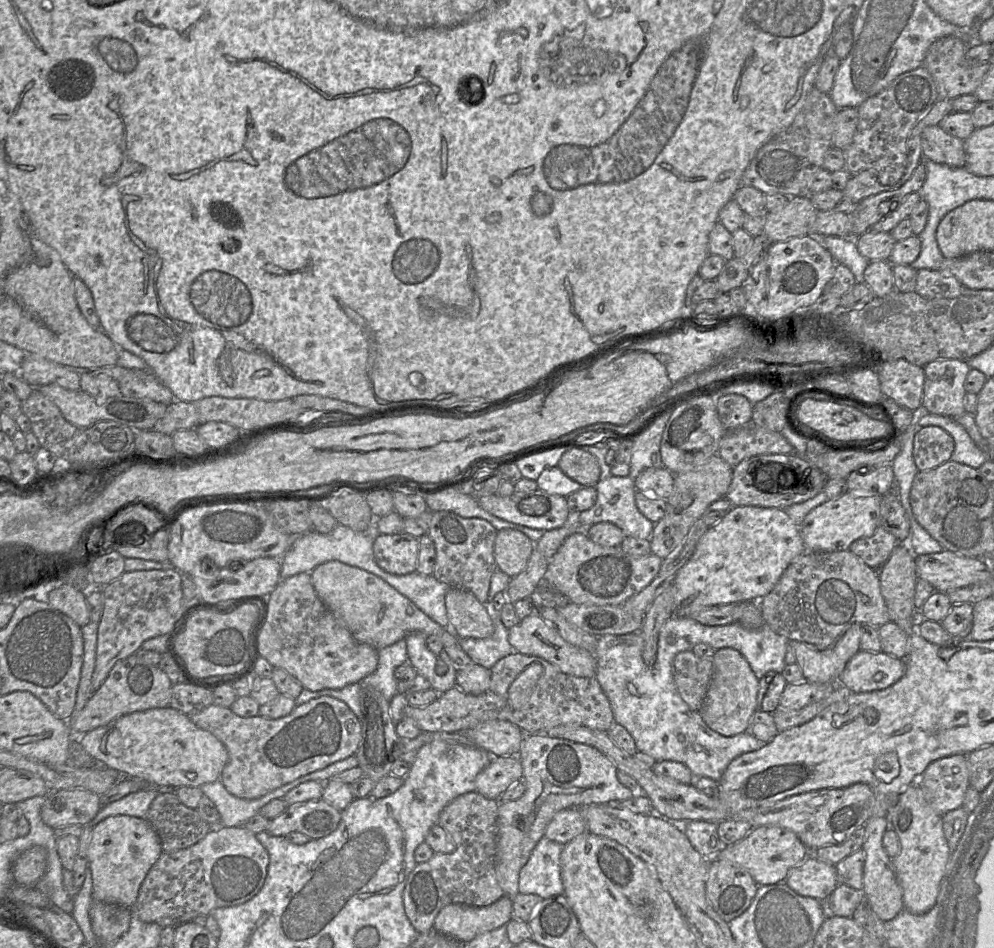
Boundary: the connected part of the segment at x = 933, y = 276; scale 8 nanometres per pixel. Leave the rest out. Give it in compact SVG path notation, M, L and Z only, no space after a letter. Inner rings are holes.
M917 270L915 291L924 298L956 298L962 295L962 284L958 279L941 270Z

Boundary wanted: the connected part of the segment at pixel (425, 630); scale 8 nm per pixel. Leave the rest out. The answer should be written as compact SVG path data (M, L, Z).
M329 561L317 566L310 576L318 597L345 624L357 641L380 650L406 638L411 633L423 633L426 636L440 638L443 650L457 671L474 664L460 647L458 637L452 633L450 623L448 627L443 628L378 576L339 561Z

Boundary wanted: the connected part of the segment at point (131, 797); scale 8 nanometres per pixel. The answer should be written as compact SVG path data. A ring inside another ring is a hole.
M148 786L137 792L130 793L127 796L119 800L111 802L107 805L103 805L102 808L97 813L97 815L95 816L95 818L91 820L87 825L89 825L90 827L94 827L94 825L96 826L98 823L100 823L104 819L110 816L115 816L115 815L129 815L129 816L134 816L134 817L141 818L141 819L146 819L148 809L152 801L159 794L160 790L174 790L174 789L159 789L159 788Z

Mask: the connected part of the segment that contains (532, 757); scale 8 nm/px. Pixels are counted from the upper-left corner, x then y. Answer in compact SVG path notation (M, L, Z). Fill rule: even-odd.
M526 734L518 757L523 768L525 793L514 801L499 801L497 816L495 872L504 895L511 900L520 893L521 869L559 811L594 804L618 805L637 793L619 782L618 769L609 757L587 744L547 734Z

